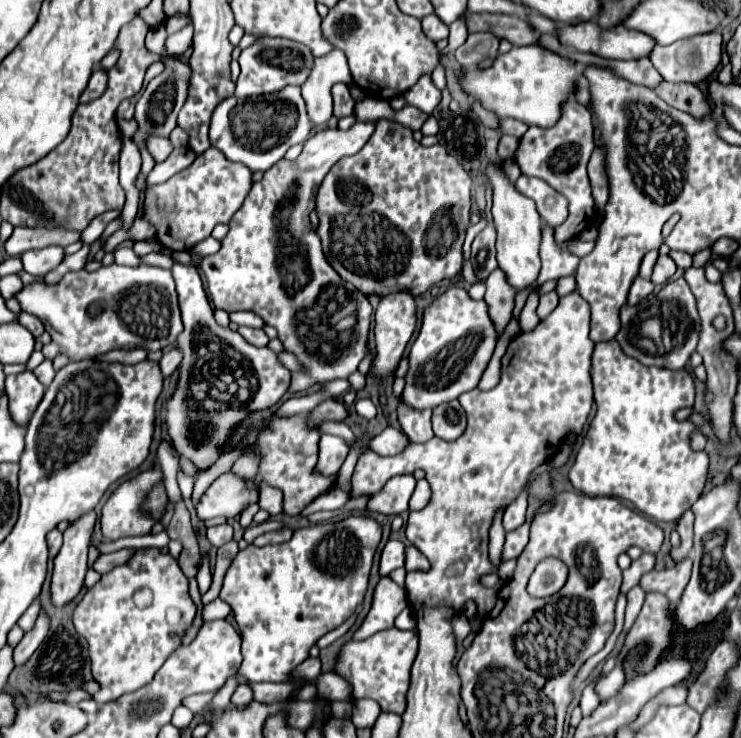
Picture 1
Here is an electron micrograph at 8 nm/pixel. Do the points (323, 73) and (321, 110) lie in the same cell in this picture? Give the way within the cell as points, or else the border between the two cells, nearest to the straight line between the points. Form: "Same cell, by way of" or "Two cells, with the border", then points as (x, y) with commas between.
Same cell, by way of (322, 92)

